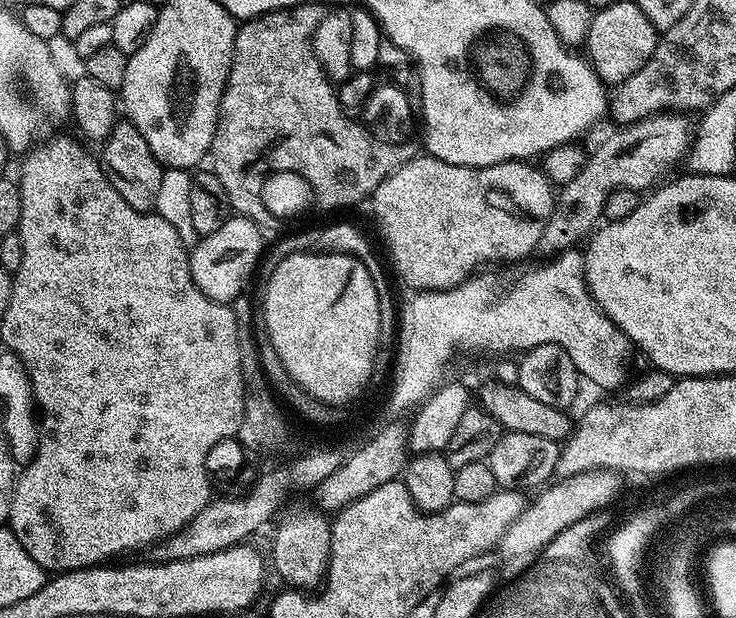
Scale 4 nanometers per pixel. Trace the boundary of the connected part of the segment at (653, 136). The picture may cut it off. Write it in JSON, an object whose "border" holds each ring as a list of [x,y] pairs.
{"border":[[[669,110],[661,112],[655,116],[648,116],[640,119],[636,123],[623,125],[616,132],[610,135],[593,153],[590,152],[585,159],[583,166],[576,172],[574,178],[561,187],[557,206],[552,212],[552,217],[547,220],[546,228],[549,233],[562,229],[565,236],[565,245],[572,246],[578,234],[587,237],[601,223],[604,215],[606,200],[612,193],[620,189],[634,189],[639,192],[647,191],[653,186],[659,185],[665,179],[664,175],[675,166],[676,163],[683,161],[689,155],[694,143],[694,124],[688,120],[684,114],[677,114]]]}

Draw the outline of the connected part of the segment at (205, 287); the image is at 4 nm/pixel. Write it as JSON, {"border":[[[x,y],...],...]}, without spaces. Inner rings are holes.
{"border":[[[232,214],[209,236],[201,236],[191,249],[188,265],[192,271],[192,280],[198,290],[219,304],[231,305],[232,299],[243,290],[260,260],[260,251],[264,248],[264,240],[260,237],[261,225],[248,217]]]}

